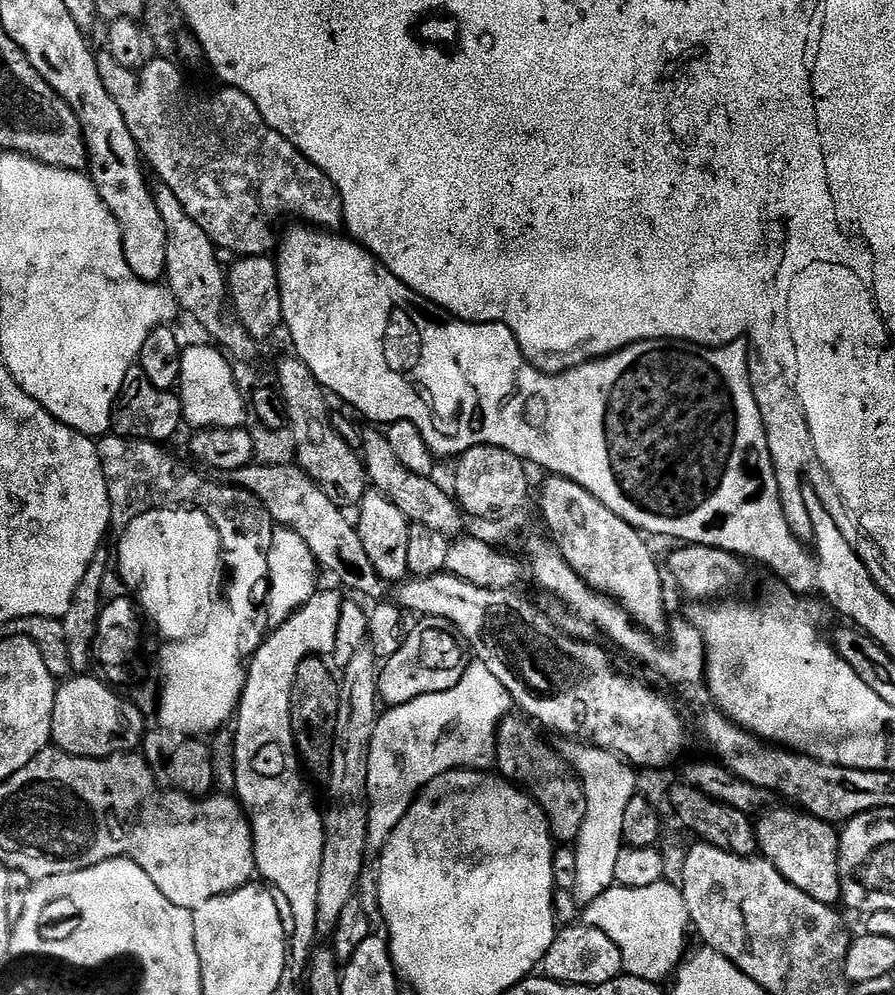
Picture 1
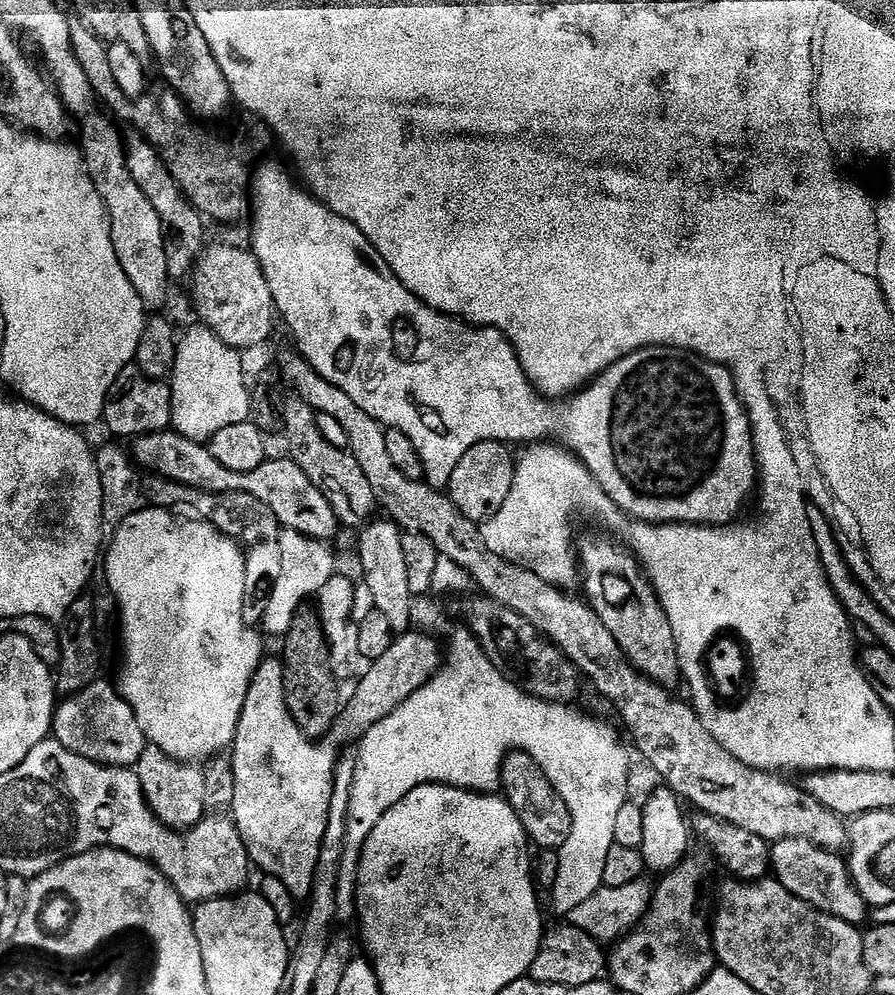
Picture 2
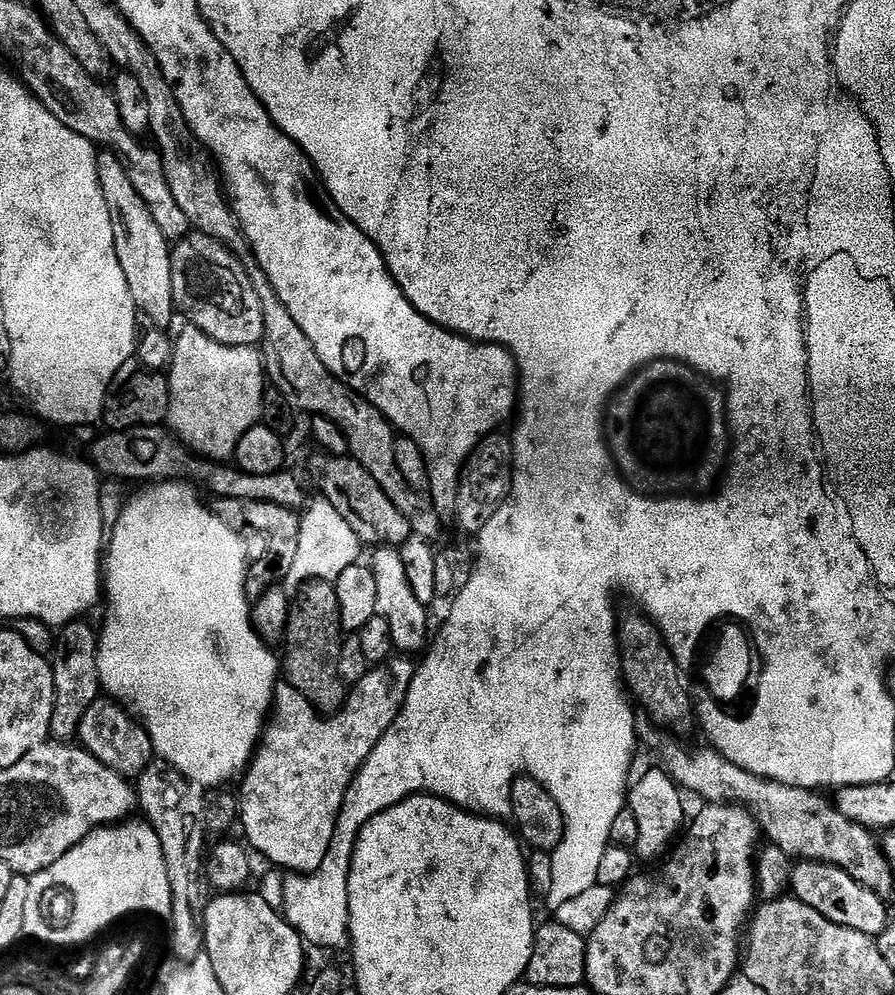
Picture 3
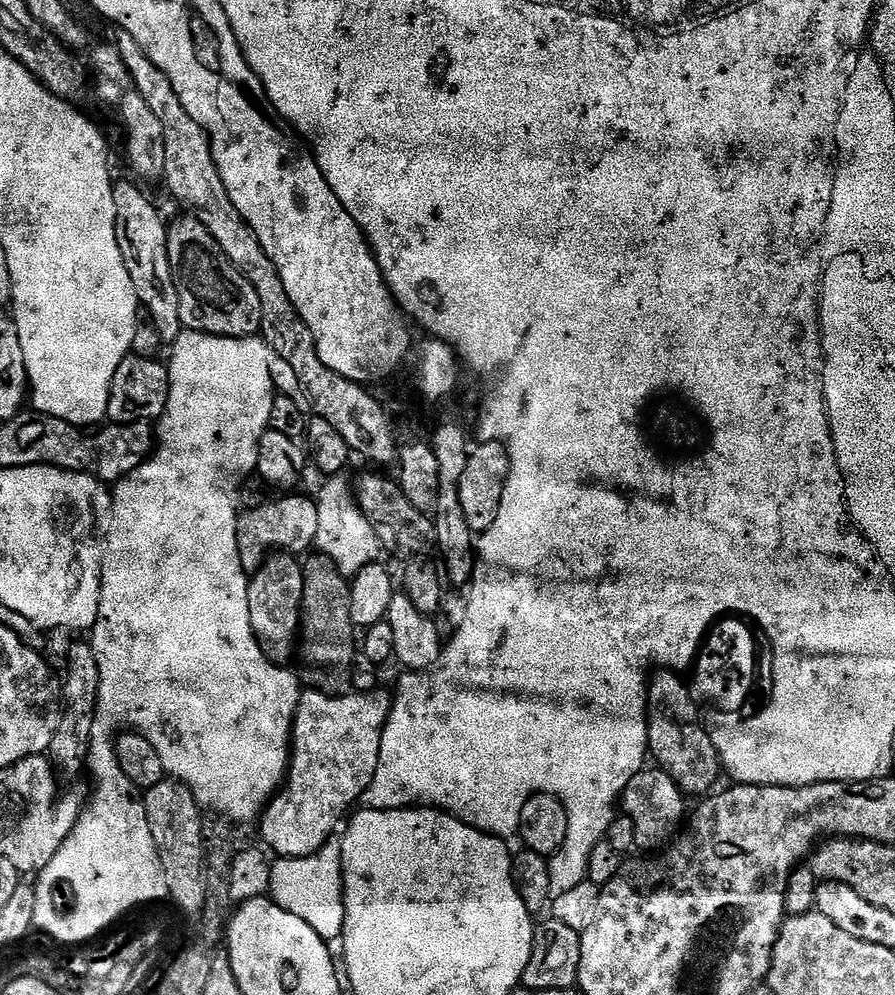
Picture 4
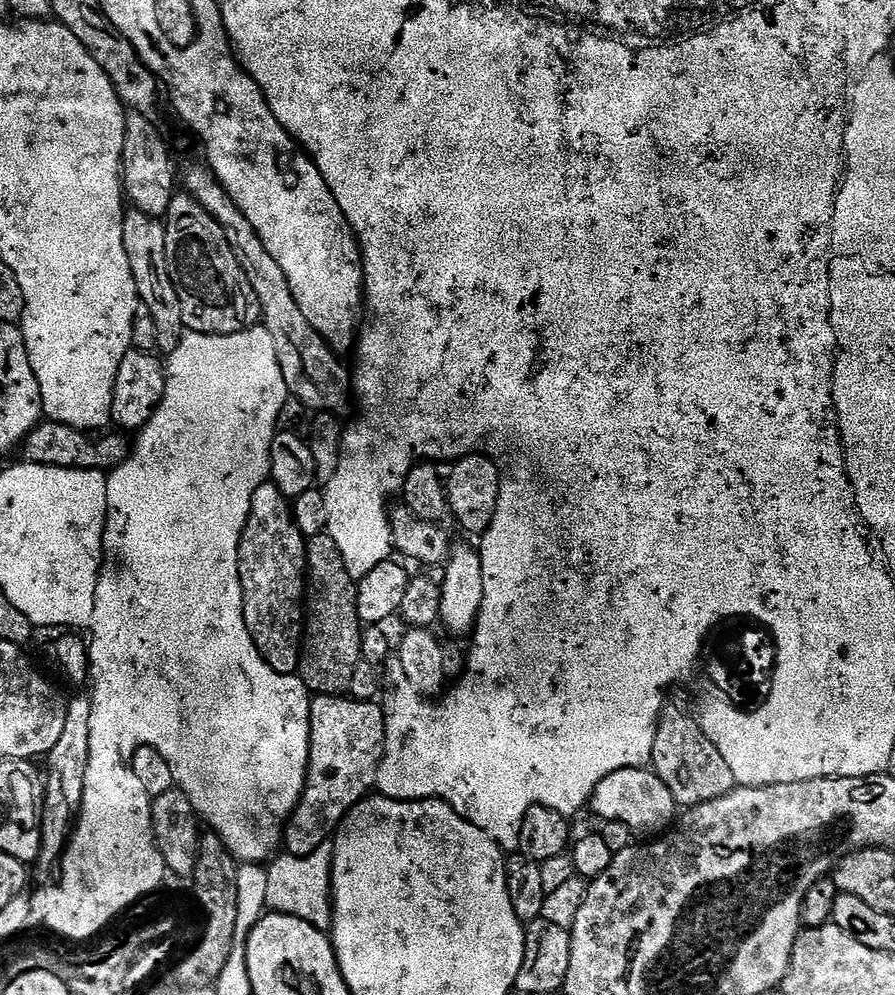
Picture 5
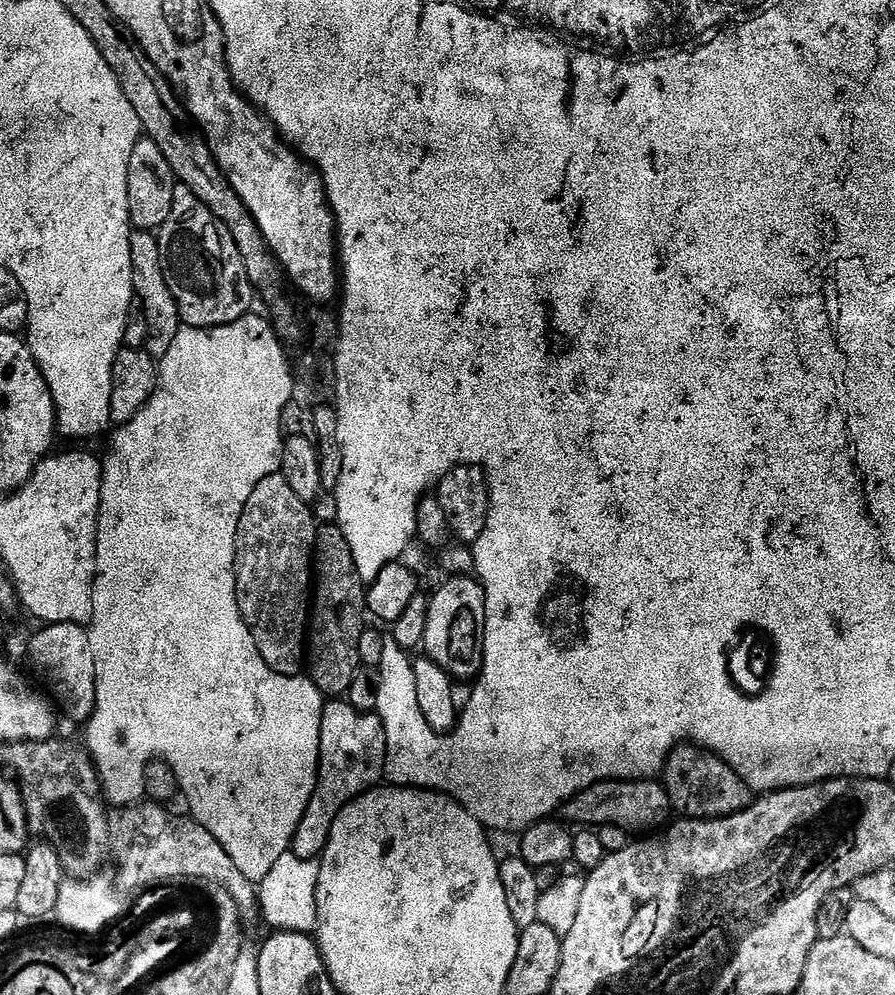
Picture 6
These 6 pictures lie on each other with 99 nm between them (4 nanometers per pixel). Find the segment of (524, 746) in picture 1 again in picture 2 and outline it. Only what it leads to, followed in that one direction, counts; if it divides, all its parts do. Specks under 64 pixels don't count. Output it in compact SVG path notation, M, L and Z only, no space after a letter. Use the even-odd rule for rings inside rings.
M510 752L500 768L500 788L508 805L518 814L529 841L540 850L558 850L572 833L572 815L554 790L550 777L525 752Z

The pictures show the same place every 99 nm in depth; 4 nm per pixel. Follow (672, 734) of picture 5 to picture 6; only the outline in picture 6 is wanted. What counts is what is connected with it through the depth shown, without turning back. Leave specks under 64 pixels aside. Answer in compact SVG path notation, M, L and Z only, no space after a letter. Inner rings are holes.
M685 742L673 750L662 773L662 783L668 789L673 809L677 813L680 812L681 817L690 820L720 820L724 816L733 816L748 807L754 799L752 789L729 764L721 760L715 752L709 752L707 748L701 748L691 742Z

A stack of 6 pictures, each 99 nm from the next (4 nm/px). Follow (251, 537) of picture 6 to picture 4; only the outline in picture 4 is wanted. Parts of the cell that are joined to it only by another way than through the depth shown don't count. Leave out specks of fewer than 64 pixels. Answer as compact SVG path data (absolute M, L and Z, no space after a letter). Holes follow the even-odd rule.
M272 554L248 582L250 626L262 653L274 664L288 666L298 652L300 607L304 593L304 570L295 555Z

